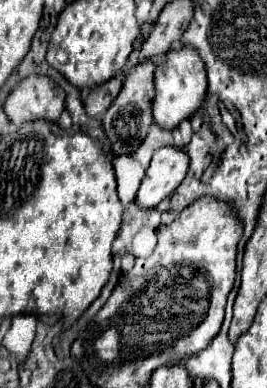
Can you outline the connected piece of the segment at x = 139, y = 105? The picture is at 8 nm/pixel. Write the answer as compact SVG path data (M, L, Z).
M146 58L146 60L138 62L128 72L120 94L116 96L112 106L102 116L102 126L104 126L104 132L108 136L108 148L114 154L126 154L126 152L130 154L130 152L134 152L140 146L140 142L148 134L148 128L154 122L152 120L152 96L154 96L152 78L154 78L154 68L156 68L156 62L152 58Z

